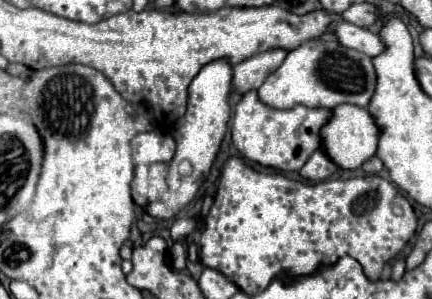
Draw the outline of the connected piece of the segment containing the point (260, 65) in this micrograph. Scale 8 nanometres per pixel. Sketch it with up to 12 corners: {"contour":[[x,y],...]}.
{"contour":[[287,50],[255,54],[233,68],[239,94],[259,88]]}

